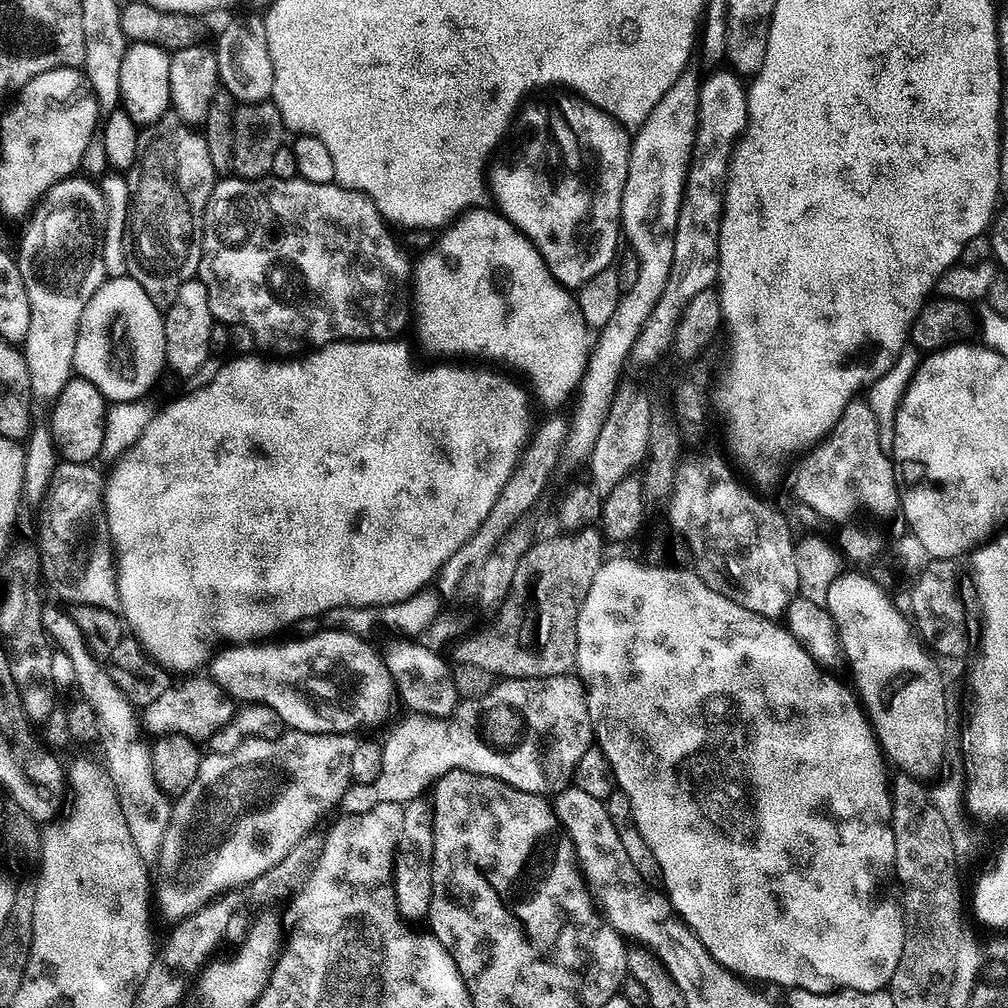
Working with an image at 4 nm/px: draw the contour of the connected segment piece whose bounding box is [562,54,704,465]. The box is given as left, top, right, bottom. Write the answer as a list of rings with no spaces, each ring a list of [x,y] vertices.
[[[693,54],[682,68],[682,74],[674,80],[662,98],[658,100],[646,122],[641,124],[631,137],[632,149],[628,159],[626,186],[622,190],[622,206],[620,207],[620,227],[623,239],[628,240],[627,247],[638,258],[638,282],[630,286],[630,290],[622,293],[618,306],[610,322],[599,329],[597,338],[588,353],[588,365],[580,385],[574,393],[574,403],[571,405],[572,416],[567,417],[568,436],[564,439],[562,460],[566,464],[583,465],[594,450],[594,442],[598,442],[598,430],[602,430],[602,422],[606,422],[606,414],[612,405],[616,387],[621,382],[624,363],[629,363],[632,347],[643,328],[643,324],[652,316],[652,311],[658,305],[662,292],[666,290],[667,278],[671,274],[671,263],[674,260],[675,224],[678,222],[679,204],[683,198],[684,183],[687,180],[688,164],[691,162],[692,147],[697,133],[698,94],[702,83],[704,67],[698,54]]]

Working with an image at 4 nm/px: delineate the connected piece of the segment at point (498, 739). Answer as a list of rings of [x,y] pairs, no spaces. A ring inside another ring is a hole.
[[[579,675],[525,680],[500,678],[490,691],[476,700],[482,706],[474,716],[476,740],[500,758],[508,758],[510,748],[518,742],[518,764],[522,766],[498,768],[502,782],[537,794],[562,792],[573,783],[579,759],[594,744],[588,694]],[[490,700],[494,700],[494,704],[488,706]]]

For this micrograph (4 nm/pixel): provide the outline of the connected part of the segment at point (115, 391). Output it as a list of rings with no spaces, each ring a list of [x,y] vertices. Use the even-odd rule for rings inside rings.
[[[130,275],[107,277],[82,310],[72,365],[75,373],[81,379],[90,381],[104,396],[105,401],[134,401],[143,399],[161,372],[163,374],[165,371],[165,348],[163,311],[146,294],[146,290]]]

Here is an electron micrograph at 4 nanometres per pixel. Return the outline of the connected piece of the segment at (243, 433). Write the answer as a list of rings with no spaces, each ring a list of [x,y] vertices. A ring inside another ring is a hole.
[[[393,338],[393,339],[391,339],[391,340],[335,340],[335,342],[333,342],[333,344],[326,344],[326,345],[324,345],[324,347],[323,347],[323,348],[318,348],[318,349],[315,349],[315,350],[312,350],[312,351],[309,351],[309,352],[308,352],[308,353],[307,353],[307,354],[304,354],[304,355],[301,355],[301,356],[300,356],[300,357],[299,357],[299,358],[265,358],[265,357],[264,357],[264,356],[263,356],[263,355],[260,355],[260,354],[240,354],[240,355],[237,355],[237,356],[236,356],[236,357],[235,357],[235,358],[232,358],[232,359],[236,359],[236,360],[232,360],[232,361],[230,361],[230,362],[229,362],[229,364],[227,364],[227,362],[224,362],[224,363],[221,363],[221,365],[220,365],[220,369],[219,369],[219,370],[218,370],[218,374],[216,374],[216,375],[215,375],[215,377],[214,377],[214,380],[213,380],[213,381],[212,381],[212,382],[210,382],[210,384],[209,384],[209,385],[206,385],[206,386],[205,386],[205,387],[204,387],[204,388],[200,388],[200,389],[196,389],[196,390],[194,390],[194,391],[193,391],[193,392],[185,392],[185,393],[183,393],[183,394],[180,394],[180,395],[178,395],[178,396],[179,396],[179,397],[178,397],[178,398],[177,398],[177,400],[172,400],[172,401],[170,401],[170,402],[169,402],[169,404],[168,404],[168,405],[166,405],[166,406],[165,406],[165,408],[164,408],[164,409],[162,409],[162,410],[161,410],[161,412],[160,412],[160,413],[158,413],[158,414],[157,414],[157,416],[156,416],[156,413],[155,413],[155,415],[153,415],[153,416],[152,416],[152,417],[151,417],[151,419],[149,419],[149,422],[148,422],[148,424],[147,424],[147,426],[146,426],[146,427],[144,427],[144,429],[143,429],[143,430],[142,430],[142,432],[141,432],[141,434],[140,434],[140,436],[139,436],[139,437],[137,437],[137,439],[136,439],[136,440],[135,440],[135,441],[134,441],[134,443],[133,443],[133,444],[132,444],[132,445],[131,445],[131,447],[130,447],[130,448],[129,448],[129,449],[128,449],[128,451],[127,451],[127,452],[125,452],[125,453],[124,453],[124,454],[123,454],[123,455],[121,455],[121,456],[120,456],[120,457],[119,457],[119,459],[117,459],[117,460],[116,460],[116,461],[115,461],[115,463],[113,463],[113,464],[116,464],[116,463],[117,463],[117,464],[116,464],[116,465],[114,465],[114,466],[113,466],[113,468],[112,468],[112,473],[110,473],[110,474],[109,474],[109,476],[106,476],[106,483],[105,483],[105,484],[104,484],[104,485],[103,485],[103,487],[104,487],[104,494],[103,494],[103,496],[104,496],[104,503],[105,503],[105,505],[108,505],[108,506],[112,506],[112,504],[116,504],[116,503],[117,503],[117,504],[116,504],[116,508],[117,508],[117,510],[118,510],[118,511],[120,511],[120,512],[124,512],[124,511],[126,511],[126,510],[127,510],[127,508],[128,508],[128,516],[120,516],[120,517],[118,517],[118,518],[117,518],[117,520],[116,520],[116,532],[117,532],[117,536],[114,536],[114,540],[115,540],[115,543],[116,543],[116,544],[117,544],[117,545],[119,545],[119,544],[118,544],[118,543],[120,543],[120,544],[124,544],[124,543],[128,543],[128,564],[121,564],[121,563],[117,563],[117,564],[116,564],[116,565],[115,565],[115,567],[116,567],[116,594],[117,594],[117,597],[118,597],[118,608],[119,608],[119,611],[120,611],[120,612],[121,612],[121,613],[122,613],[122,620],[123,620],[123,623],[124,623],[124,624],[125,624],[125,625],[127,625],[127,627],[128,627],[128,624],[129,624],[129,626],[130,626],[130,627],[132,627],[132,628],[129,628],[129,629],[130,629],[130,632],[131,632],[131,635],[133,635],[133,636],[135,636],[135,637],[136,637],[136,639],[137,639],[137,640],[139,640],[139,641],[140,641],[140,644],[141,644],[141,645],[142,645],[142,646],[143,646],[143,647],[144,647],[144,648],[145,648],[145,650],[146,650],[146,651],[148,651],[148,655],[149,655],[149,656],[151,656],[151,657],[152,657],[152,659],[153,659],[153,660],[155,660],[155,661],[156,661],[156,663],[157,663],[157,664],[161,664],[161,666],[163,666],[163,668],[167,668],[167,669],[169,669],[169,670],[171,670],[171,671],[172,671],[172,672],[173,672],[173,673],[176,673],[176,672],[184,672],[184,673],[180,673],[180,674],[192,674],[192,673],[195,673],[195,672],[196,672],[196,671],[197,671],[197,670],[200,670],[200,669],[203,669],[203,668],[200,668],[200,667],[202,667],[202,666],[203,666],[203,664],[204,664],[204,667],[205,667],[205,665],[207,665],[207,664],[208,664],[208,663],[209,663],[209,661],[211,661],[211,659],[212,659],[212,657],[213,657],[213,655],[214,655],[214,650],[216,650],[216,649],[219,649],[219,648],[220,648],[220,647],[221,647],[221,644],[220,644],[220,640],[225,640],[225,642],[226,642],[226,643],[225,643],[225,645],[228,645],[228,646],[239,646],[239,645],[241,645],[241,644],[243,644],[243,643],[245,643],[245,642],[252,642],[252,641],[256,641],[256,642],[260,642],[260,641],[263,641],[263,640],[264,640],[264,639],[265,639],[265,638],[268,638],[268,637],[271,637],[271,636],[268,636],[268,635],[270,635],[270,634],[271,634],[271,632],[276,632],[276,631],[278,631],[278,630],[279,630],[279,628],[284,628],[284,630],[288,630],[288,629],[291,629],[291,627],[292,627],[292,625],[293,625],[293,624],[297,624],[297,622],[298,622],[298,621],[299,621],[299,620],[301,620],[301,619],[302,619],[302,618],[310,618],[310,617],[311,617],[311,616],[315,616],[315,617],[317,617],[317,618],[320,618],[320,617],[323,617],[323,615],[322,615],[322,614],[323,614],[323,612],[332,612],[332,611],[334,611],[334,610],[335,610],[335,608],[339,608],[339,610],[345,610],[345,609],[347,609],[347,608],[362,608],[362,609],[365,609],[365,610],[372,610],[372,607],[374,607],[374,606],[375,606],[375,604],[400,604],[400,603],[401,603],[401,604],[402,604],[402,605],[403,605],[403,604],[404,604],[404,603],[405,603],[405,602],[407,602],[407,601],[408,601],[408,599],[409,599],[409,598],[410,598],[410,596],[411,596],[411,595],[413,595],[413,594],[415,594],[415,593],[416,593],[416,592],[418,592],[418,591],[420,591],[420,590],[421,590],[421,589],[423,589],[423,588],[425,588],[425,587],[427,587],[427,586],[428,586],[428,585],[431,585],[431,584],[432,584],[432,583],[433,583],[433,581],[435,581],[435,580],[436,580],[436,579],[437,579],[437,577],[439,577],[439,575],[440,575],[440,571],[441,571],[441,570],[442,570],[442,566],[443,566],[443,565],[444,565],[444,564],[445,564],[445,562],[446,562],[446,561],[447,561],[447,560],[448,560],[448,559],[450,559],[450,557],[452,557],[452,555],[453,555],[453,554],[454,554],[454,553],[455,553],[455,552],[456,552],[456,551],[457,551],[457,550],[458,550],[458,549],[460,549],[460,548],[461,548],[461,546],[463,546],[463,544],[465,544],[465,543],[466,543],[466,542],[467,542],[467,540],[468,540],[468,539],[470,539],[470,538],[471,538],[471,536],[472,536],[472,535],[473,535],[473,534],[474,534],[474,533],[476,533],[476,531],[477,531],[477,530],[478,530],[478,528],[479,528],[479,527],[480,527],[480,526],[482,526],[482,524],[483,524],[483,522],[484,522],[484,519],[485,519],[485,518],[486,518],[486,514],[490,514],[490,510],[491,510],[491,509],[492,509],[492,507],[493,507],[493,506],[494,506],[494,502],[495,502],[495,501],[496,501],[496,499],[497,499],[497,498],[498,498],[498,494],[499,494],[499,493],[500,493],[500,491],[501,491],[501,490],[502,490],[502,486],[506,486],[506,482],[507,482],[507,481],[508,481],[508,479],[509,479],[509,478],[510,478],[510,474],[511,474],[511,473],[512,473],[512,472],[513,472],[513,471],[514,471],[514,469],[515,469],[515,468],[516,468],[516,461],[517,461],[517,460],[519,460],[519,459],[520,459],[520,454],[521,454],[521,452],[523,452],[523,451],[524,451],[524,450],[525,450],[525,448],[526,448],[526,445],[527,445],[527,443],[528,443],[528,441],[529,441],[529,439],[530,439],[530,427],[529,427],[529,428],[528,428],[528,410],[527,410],[527,408],[526,408],[526,398],[525,398],[525,396],[524,396],[524,395],[523,395],[523,394],[522,394],[522,393],[521,393],[521,392],[520,392],[520,391],[519,391],[519,390],[518,390],[518,388],[517,388],[517,386],[516,386],[516,385],[515,385],[515,384],[514,384],[514,383],[513,383],[513,382],[512,382],[512,381],[510,381],[510,380],[506,380],[506,379],[505,379],[505,378],[504,378],[504,377],[502,377],[502,376],[498,376],[498,375],[497,375],[497,374],[496,374],[496,373],[494,373],[494,372],[483,372],[483,370],[482,370],[482,369],[480,369],[480,368],[459,368],[459,366],[458,366],[458,365],[456,365],[456,364],[459,364],[459,363],[456,363],[456,362],[436,362],[436,363],[440,363],[440,364],[436,364],[436,365],[434,365],[434,366],[433,366],[433,368],[420,368],[420,369],[416,369],[416,368],[415,368],[415,366],[414,366],[414,365],[412,365],[412,356],[411,356],[411,354],[410,354],[410,353],[408,353],[408,348],[407,348],[407,346],[406,346],[406,345],[404,345],[404,344],[403,344],[403,342],[402,342],[402,341],[403,341],[403,339],[400,339],[400,338]]]

